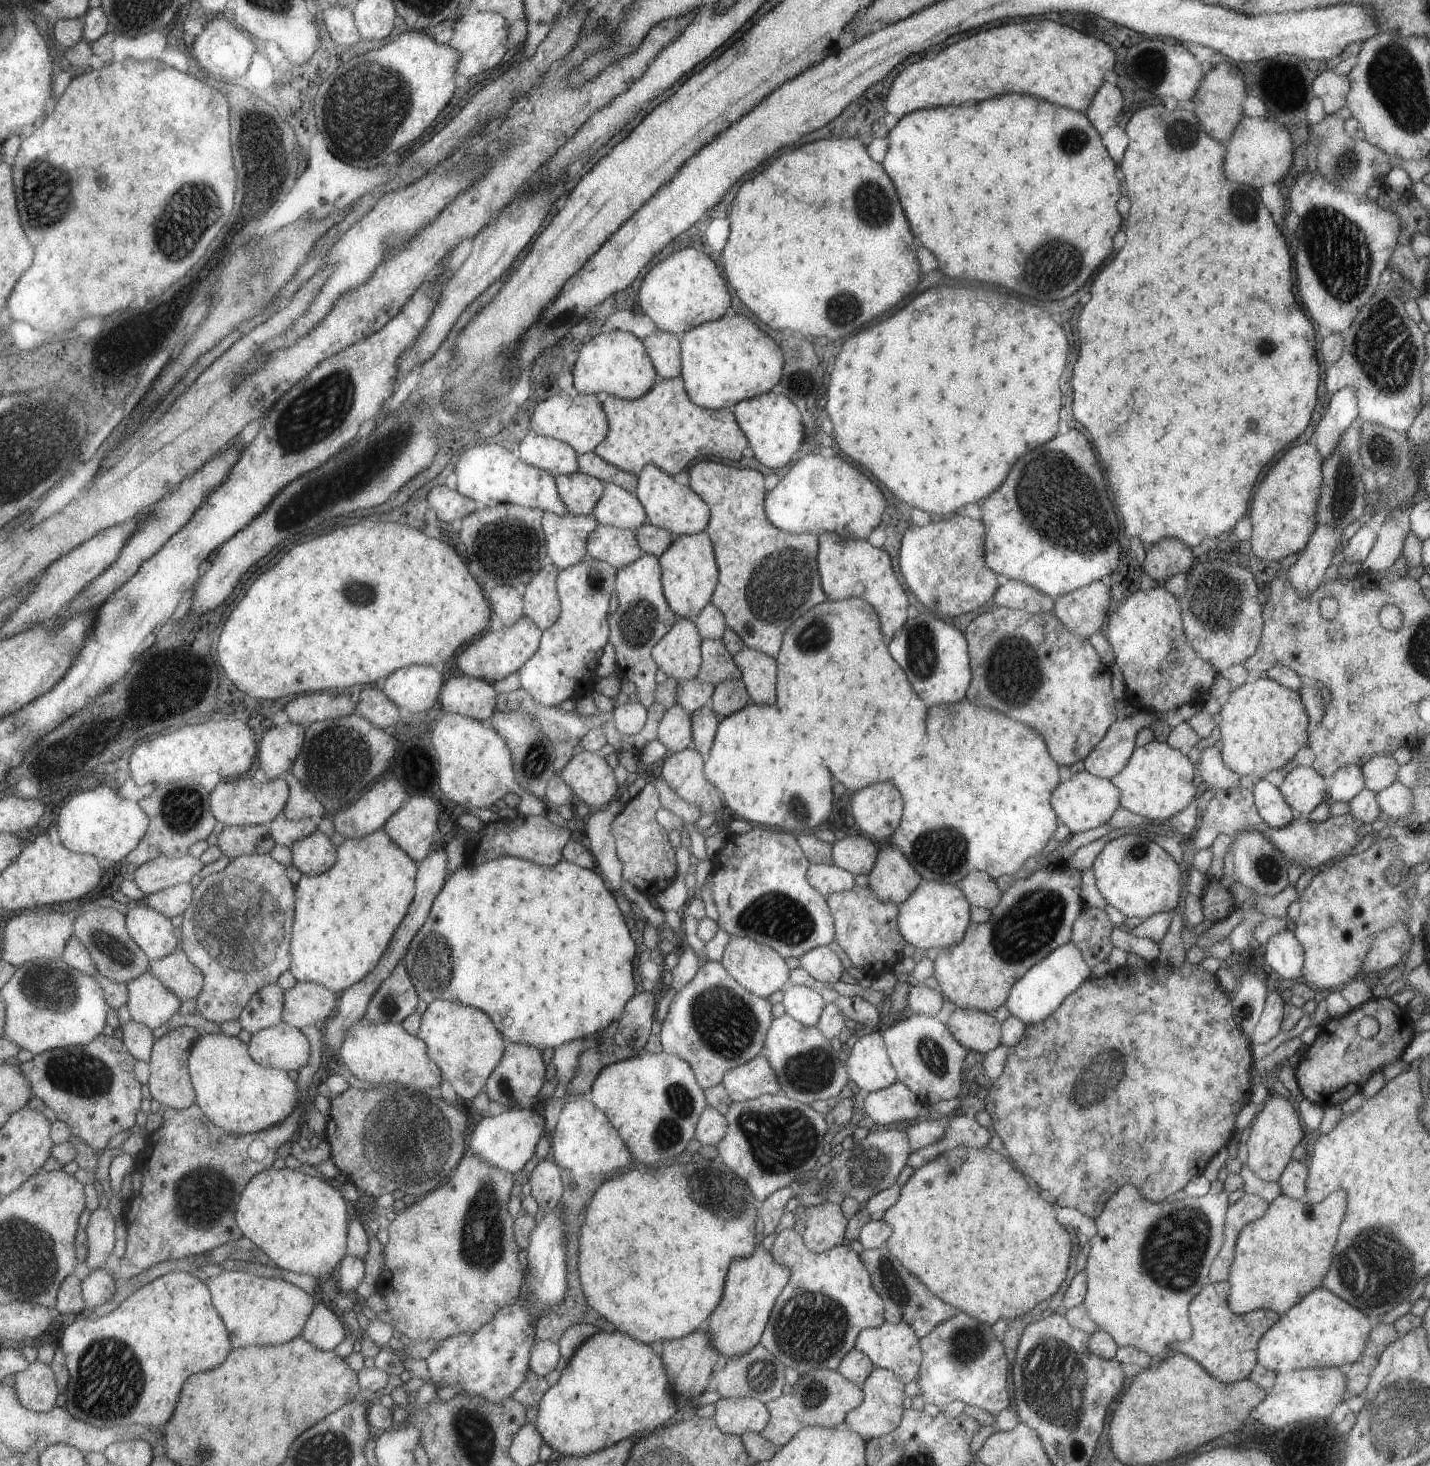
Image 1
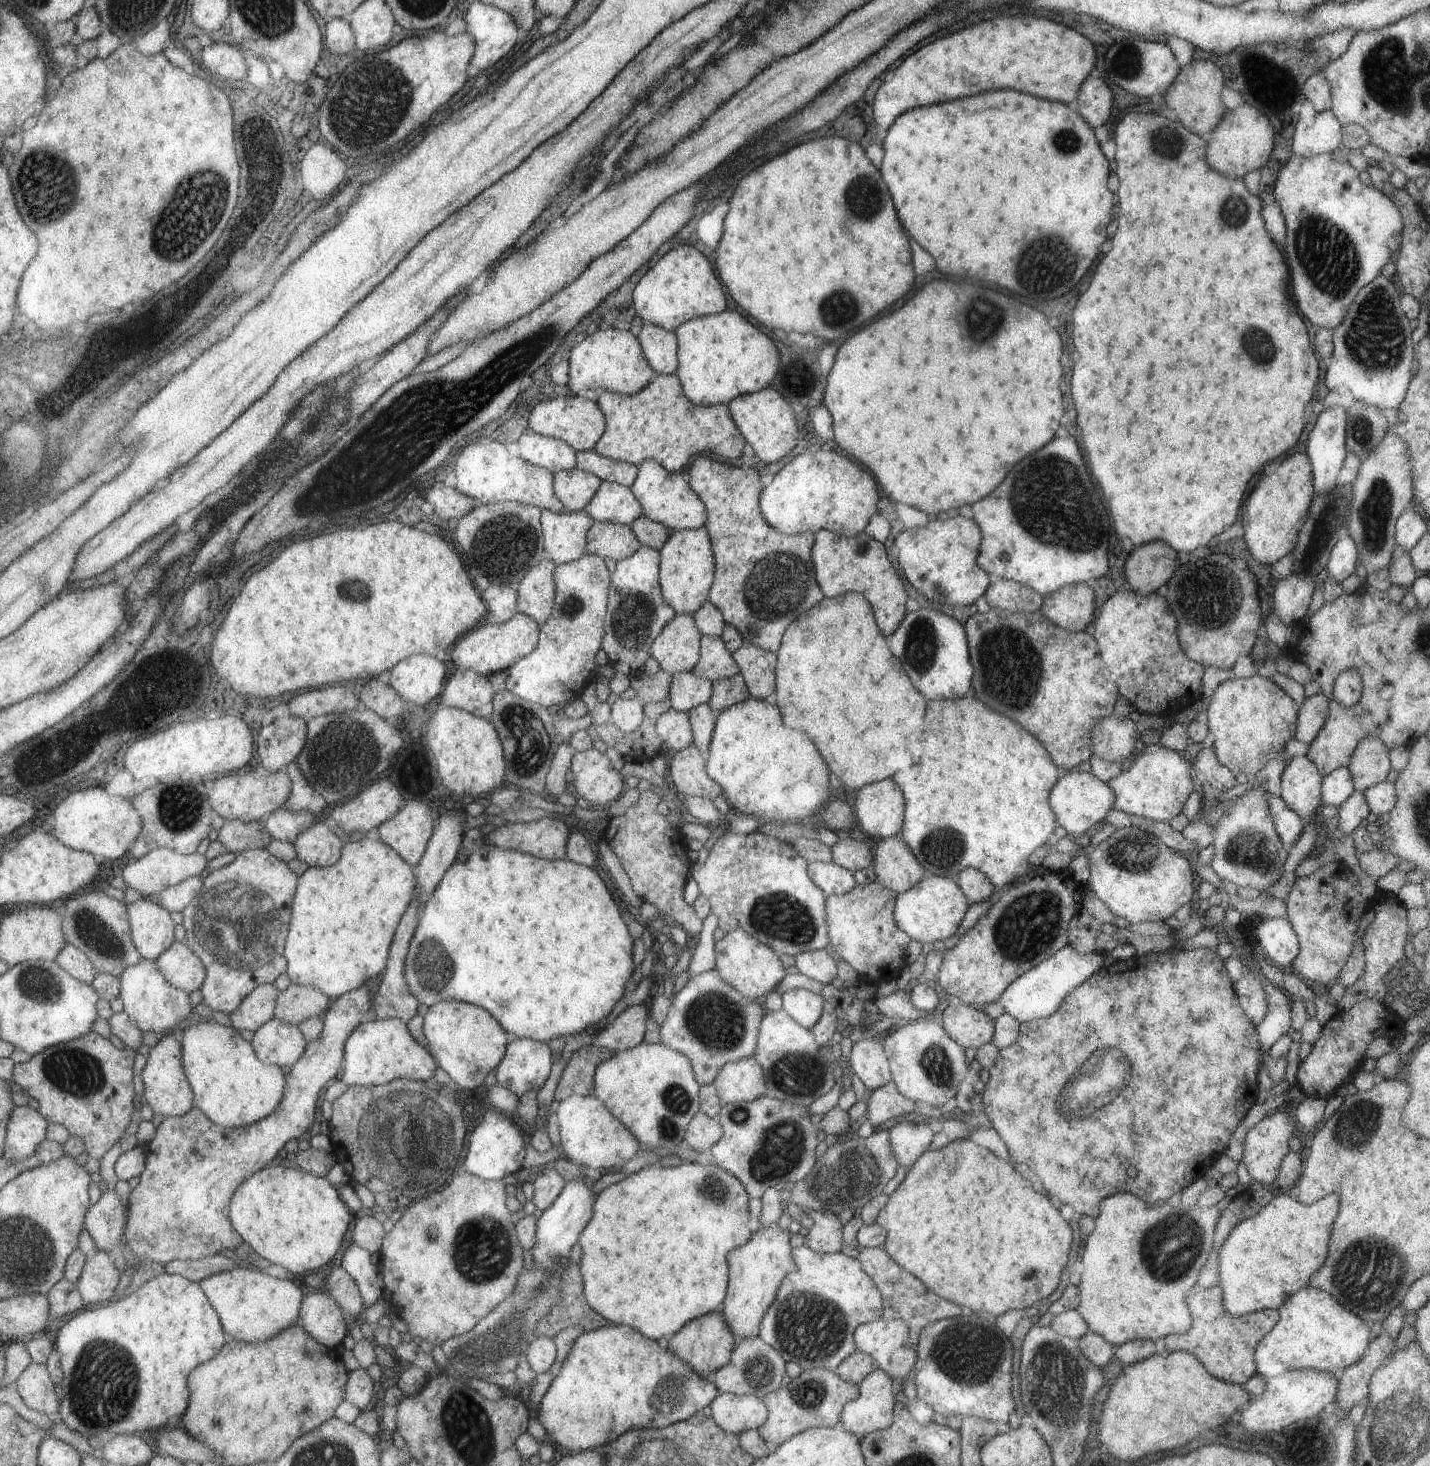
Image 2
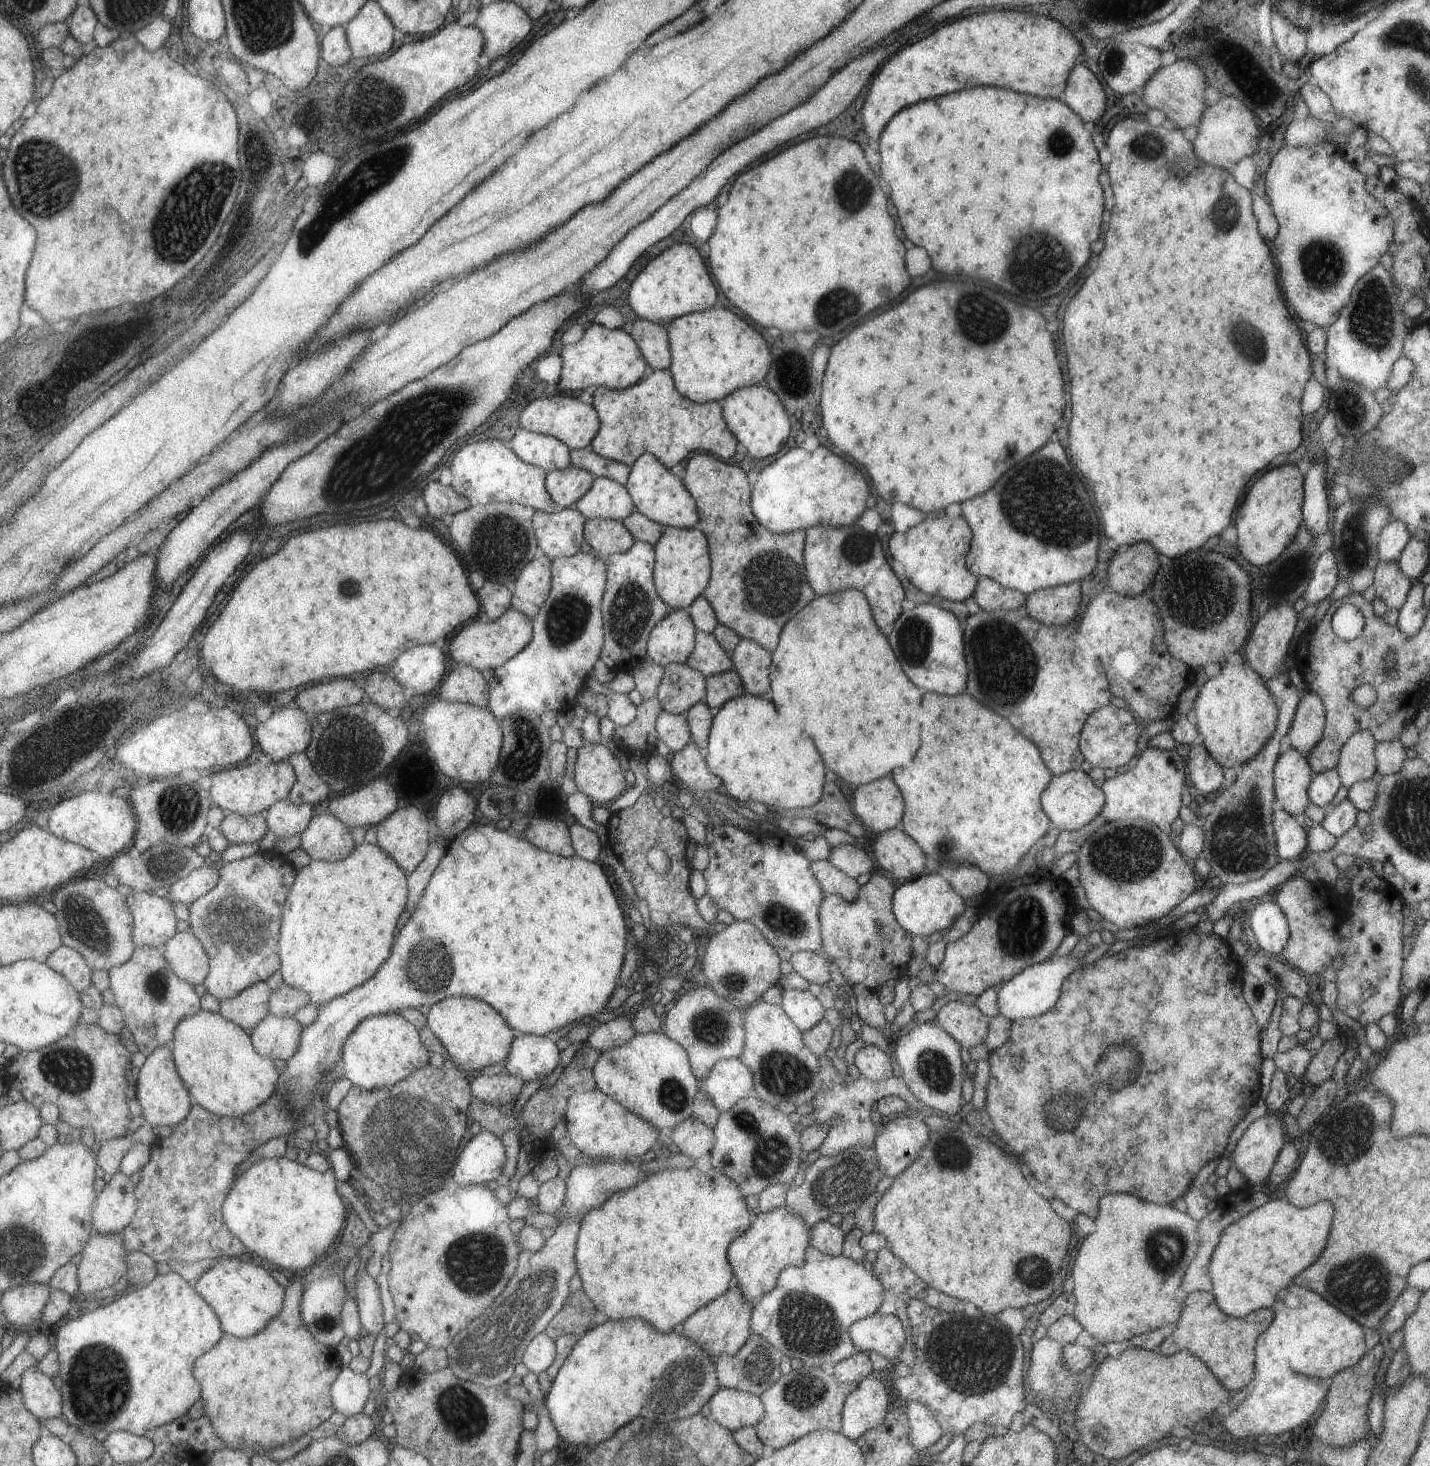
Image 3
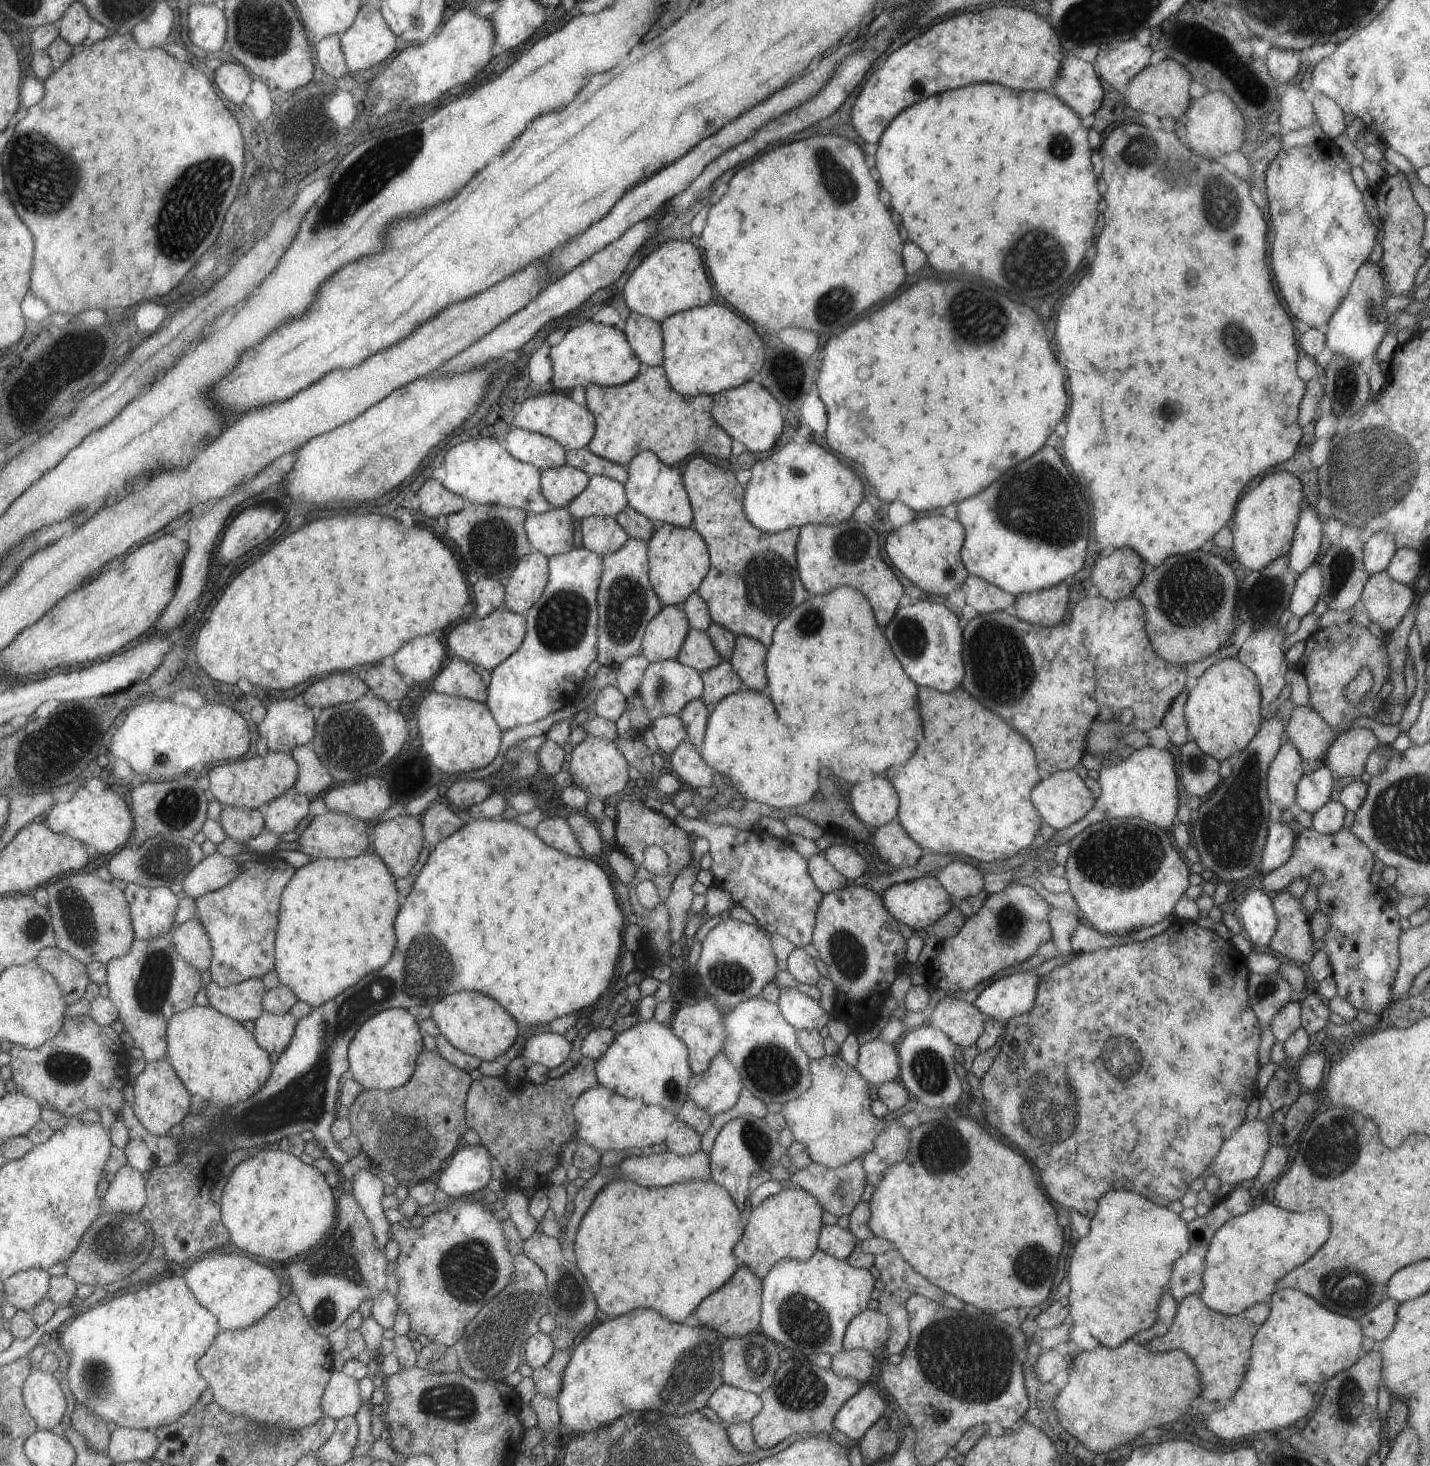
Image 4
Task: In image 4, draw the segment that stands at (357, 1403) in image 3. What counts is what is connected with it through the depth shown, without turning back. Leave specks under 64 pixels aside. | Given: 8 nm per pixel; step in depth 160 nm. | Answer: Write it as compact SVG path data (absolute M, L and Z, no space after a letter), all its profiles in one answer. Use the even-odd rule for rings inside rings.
M333 1371L320 1404L323 1414L335 1421L345 1416L354 1416L362 1405L357 1382L342 1371Z

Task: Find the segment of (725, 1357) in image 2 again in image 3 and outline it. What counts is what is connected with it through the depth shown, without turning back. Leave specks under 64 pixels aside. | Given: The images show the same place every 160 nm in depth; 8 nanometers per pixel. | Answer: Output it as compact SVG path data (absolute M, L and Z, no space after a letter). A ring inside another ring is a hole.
M733 1281L729 1290L698 1308L683 1321L680 1335L693 1341L695 1346L711 1356L714 1364L717 1355L734 1355L743 1346L751 1334L750 1314L751 1307L746 1305L746 1301Z

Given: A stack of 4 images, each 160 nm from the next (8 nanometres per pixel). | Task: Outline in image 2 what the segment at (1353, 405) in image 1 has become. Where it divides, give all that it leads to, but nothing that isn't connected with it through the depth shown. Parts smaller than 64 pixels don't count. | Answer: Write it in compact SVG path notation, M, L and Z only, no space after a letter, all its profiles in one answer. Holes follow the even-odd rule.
M1337 406L1323 410L1308 434L1306 455L1312 468L1314 496L1336 491L1335 476L1342 467L1346 447L1346 408Z

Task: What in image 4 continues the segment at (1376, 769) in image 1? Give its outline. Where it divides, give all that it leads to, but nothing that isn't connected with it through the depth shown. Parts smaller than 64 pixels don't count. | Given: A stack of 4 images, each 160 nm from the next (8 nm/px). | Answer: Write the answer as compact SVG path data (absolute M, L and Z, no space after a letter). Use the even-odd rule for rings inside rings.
M1348 729L1335 737L1326 754L1325 765L1339 779L1347 776L1361 776L1367 758L1377 752L1381 744L1371 730Z

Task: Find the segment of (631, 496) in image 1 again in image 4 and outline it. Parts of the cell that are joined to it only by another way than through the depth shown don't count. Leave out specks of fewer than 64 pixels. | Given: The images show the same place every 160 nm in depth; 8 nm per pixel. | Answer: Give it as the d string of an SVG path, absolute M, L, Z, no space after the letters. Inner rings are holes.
M591 475L587 486L573 497L567 508L570 515L576 519L584 519L588 516L613 517L627 506L624 486L603 475Z

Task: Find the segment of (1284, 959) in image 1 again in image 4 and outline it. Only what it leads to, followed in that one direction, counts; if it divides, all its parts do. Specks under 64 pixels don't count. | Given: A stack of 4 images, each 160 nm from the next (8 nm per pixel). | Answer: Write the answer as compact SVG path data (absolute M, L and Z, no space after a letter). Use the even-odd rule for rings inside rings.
M1247 890L1236 913L1240 927L1258 951L1268 951L1269 940L1277 926L1271 899L1264 890Z

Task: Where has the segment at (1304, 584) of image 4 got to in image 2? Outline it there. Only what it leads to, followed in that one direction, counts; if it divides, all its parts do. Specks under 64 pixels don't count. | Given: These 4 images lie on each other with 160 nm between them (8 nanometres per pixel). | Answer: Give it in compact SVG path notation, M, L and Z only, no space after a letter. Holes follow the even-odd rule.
M1342 534L1330 550L1327 562L1327 576L1340 583L1356 570L1358 552L1352 538Z

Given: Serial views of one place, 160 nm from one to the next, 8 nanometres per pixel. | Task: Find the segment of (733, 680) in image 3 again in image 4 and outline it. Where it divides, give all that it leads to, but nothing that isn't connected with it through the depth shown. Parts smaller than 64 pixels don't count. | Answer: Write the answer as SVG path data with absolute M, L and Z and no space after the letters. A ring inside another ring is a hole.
M724 660L714 668L699 672L703 686L701 701L710 709L721 698L739 691L741 680L738 678L731 664Z

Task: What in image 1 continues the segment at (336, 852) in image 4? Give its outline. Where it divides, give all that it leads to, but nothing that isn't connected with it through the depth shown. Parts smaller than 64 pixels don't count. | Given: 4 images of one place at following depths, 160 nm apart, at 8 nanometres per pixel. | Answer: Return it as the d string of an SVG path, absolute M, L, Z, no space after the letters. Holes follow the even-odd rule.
M317 830L293 842L289 850L292 856L291 864L301 875L310 877L329 870L336 859L335 849L329 838Z

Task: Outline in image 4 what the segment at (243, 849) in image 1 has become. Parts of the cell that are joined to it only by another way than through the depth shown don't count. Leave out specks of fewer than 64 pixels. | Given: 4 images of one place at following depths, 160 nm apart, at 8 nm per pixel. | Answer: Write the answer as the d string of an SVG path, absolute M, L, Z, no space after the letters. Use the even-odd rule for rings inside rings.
M224 806L218 821L229 838L243 844L255 838L264 828L262 810L245 807Z

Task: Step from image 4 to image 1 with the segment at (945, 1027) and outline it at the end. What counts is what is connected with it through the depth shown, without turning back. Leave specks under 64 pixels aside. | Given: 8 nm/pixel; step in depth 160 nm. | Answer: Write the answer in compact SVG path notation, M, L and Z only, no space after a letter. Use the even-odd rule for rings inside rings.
M956 1007L945 1018L951 1036L968 1051L985 1054L1000 1043L1000 1022L986 1012Z

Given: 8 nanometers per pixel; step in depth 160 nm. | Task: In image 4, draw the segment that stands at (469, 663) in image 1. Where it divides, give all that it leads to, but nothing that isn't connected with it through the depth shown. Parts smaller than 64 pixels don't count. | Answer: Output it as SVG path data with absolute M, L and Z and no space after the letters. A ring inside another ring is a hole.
M502 607L493 610L484 618L470 618L465 622L459 622L459 624L450 628L449 632L447 631L445 644L447 644L450 656L458 656L465 662L471 662L471 666L485 668L491 673L495 666L501 664L505 658L513 655L521 646L525 635L525 626L524 615L510 612Z

